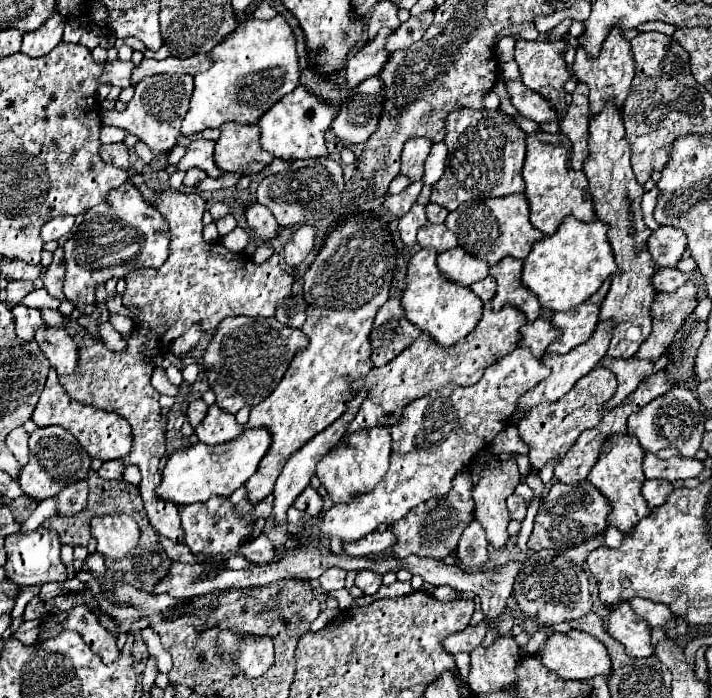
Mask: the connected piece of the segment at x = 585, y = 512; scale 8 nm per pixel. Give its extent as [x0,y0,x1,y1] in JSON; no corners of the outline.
[527,481,611,551]

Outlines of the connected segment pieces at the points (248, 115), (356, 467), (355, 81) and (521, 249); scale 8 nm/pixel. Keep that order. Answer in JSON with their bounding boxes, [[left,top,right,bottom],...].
[[181,15,299,135],[317,427,391,503],[345,29,391,93],[445,193,543,267]]

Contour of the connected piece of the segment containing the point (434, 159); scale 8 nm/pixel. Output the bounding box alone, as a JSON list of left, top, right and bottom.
[421,143,447,185]

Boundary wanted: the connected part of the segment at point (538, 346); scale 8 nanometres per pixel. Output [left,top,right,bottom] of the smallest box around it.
[519,319,559,357]

